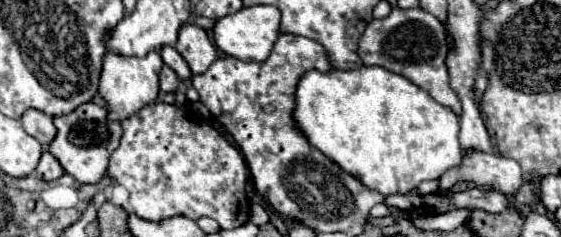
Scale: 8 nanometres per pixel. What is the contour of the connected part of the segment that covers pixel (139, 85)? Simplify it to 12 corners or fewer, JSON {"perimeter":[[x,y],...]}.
{"perimeter":[[106,53],[98,95],[110,121],[158,97],[160,53]]}

